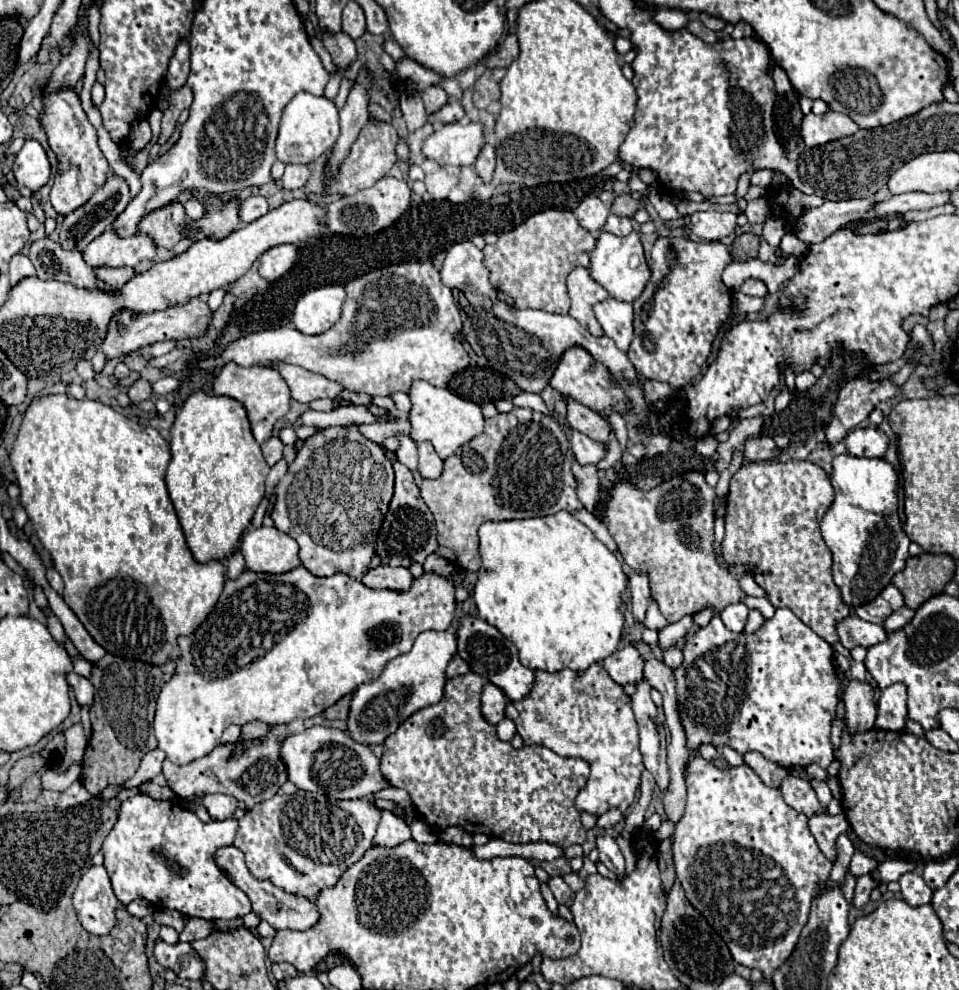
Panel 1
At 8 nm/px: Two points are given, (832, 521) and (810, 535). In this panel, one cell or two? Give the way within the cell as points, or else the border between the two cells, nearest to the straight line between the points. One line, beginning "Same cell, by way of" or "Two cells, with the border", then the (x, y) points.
Two cells, with the border (830, 475), (831, 484), (834, 488), (834, 500), (825, 516), (822, 517), (820, 529), (825, 544), (831, 550), (832, 577), (836, 584)

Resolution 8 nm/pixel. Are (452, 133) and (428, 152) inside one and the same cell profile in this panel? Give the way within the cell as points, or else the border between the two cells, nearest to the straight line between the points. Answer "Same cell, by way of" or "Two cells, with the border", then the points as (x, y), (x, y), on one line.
Same cell, by way of (441, 145)

